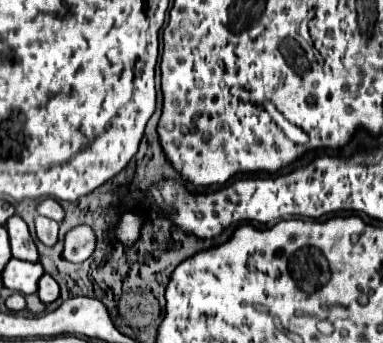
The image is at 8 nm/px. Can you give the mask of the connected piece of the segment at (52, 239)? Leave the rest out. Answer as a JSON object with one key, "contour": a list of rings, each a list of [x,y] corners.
{"contour":[[[36,217],[36,237],[44,243],[44,245],[54,245],[58,241],[58,223],[54,223],[48,217]]]}

